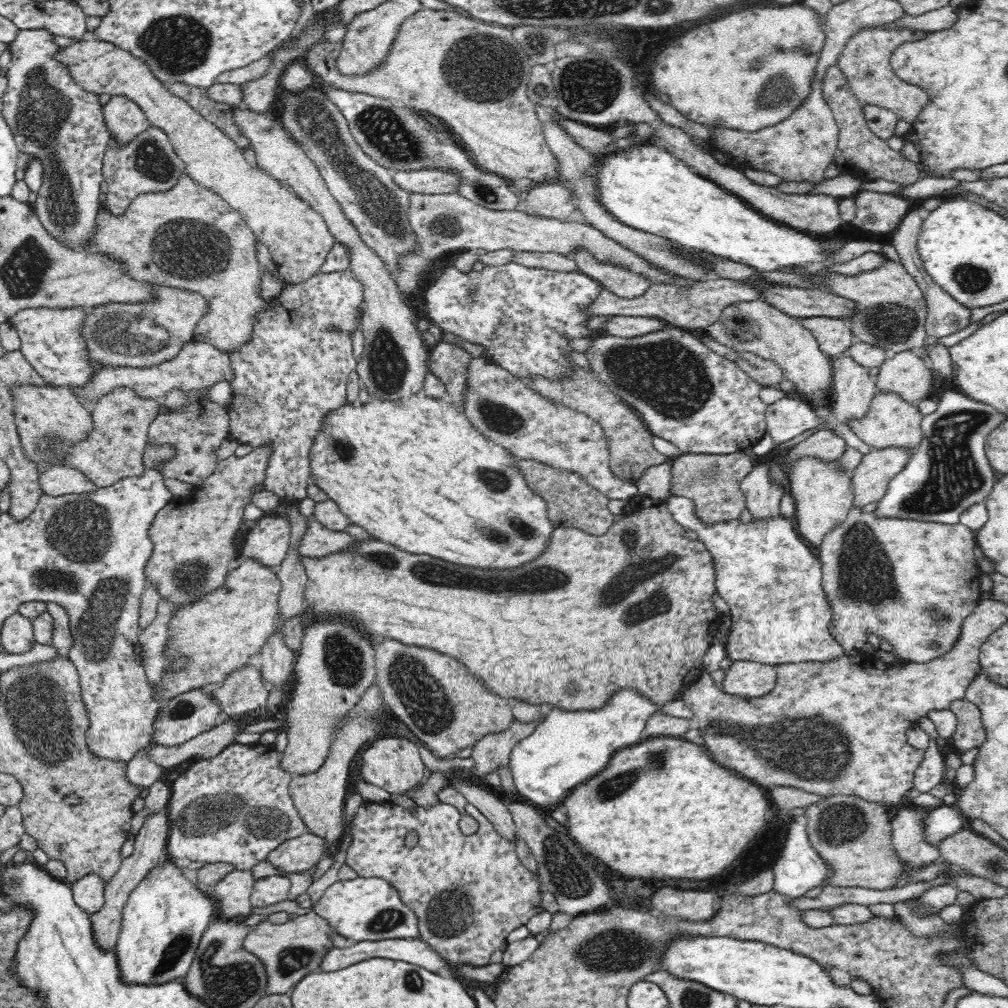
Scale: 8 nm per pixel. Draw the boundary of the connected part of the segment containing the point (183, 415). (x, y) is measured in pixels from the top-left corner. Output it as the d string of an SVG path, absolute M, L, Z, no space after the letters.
M212 386L184 391L185 403L179 409L160 412L152 421L152 424L150 424L148 438L151 438L155 444L175 444L181 451L174 461L163 465L163 473L166 475L166 478L174 478L174 480L181 480L182 482L189 482L194 486L198 486L198 484L204 482L208 476L215 472L218 464L216 452L222 442L229 437L229 414L227 413L227 407L216 403L208 395L210 390L212 390Z

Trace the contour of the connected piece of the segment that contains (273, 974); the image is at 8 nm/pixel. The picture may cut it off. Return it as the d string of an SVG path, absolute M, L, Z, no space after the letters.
M311 909L312 912L307 916L299 916L294 921L279 926L267 919L262 920L252 927L252 932L248 932L244 940L244 951L251 952L263 962L267 977L267 995L290 993L308 974L318 971L325 951L334 948L330 939L330 934L334 934L334 931L328 921Z

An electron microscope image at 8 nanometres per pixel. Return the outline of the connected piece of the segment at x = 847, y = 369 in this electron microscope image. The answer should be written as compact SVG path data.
M845 356L832 360L833 370L833 415L843 425L864 420L877 386L872 382L868 369Z

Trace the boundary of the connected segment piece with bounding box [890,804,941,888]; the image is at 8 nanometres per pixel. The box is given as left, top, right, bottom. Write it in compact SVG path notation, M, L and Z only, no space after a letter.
M905 805L899 806L899 813L896 818L891 820L891 833L890 840L893 850L895 850L895 855L901 864L903 871L896 875L895 885L893 888L904 888L912 882L912 870L918 870L918 868L924 868L924 866L930 866L930 864L935 864L941 860L941 854L939 848L932 846L927 842L923 841L921 833L921 818L923 817L923 812L918 809L918 807Z

